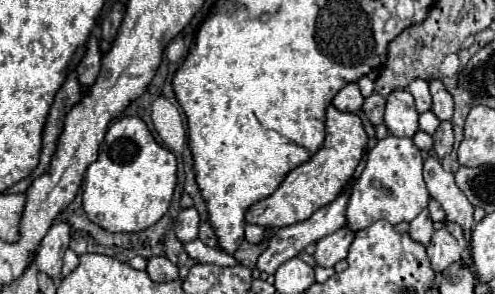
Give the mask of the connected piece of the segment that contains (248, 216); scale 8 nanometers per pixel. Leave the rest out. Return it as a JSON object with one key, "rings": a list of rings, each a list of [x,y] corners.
{"rings":[[[330,104],[326,108],[326,140],[322,148],[308,162],[294,168],[272,196],[252,205],[245,214],[246,223],[258,224],[264,228],[284,228],[310,218],[318,208],[332,202],[340,194],[344,184],[352,178],[356,166],[362,160],[366,142],[368,136],[362,118],[354,112],[340,112],[336,106]]]}

